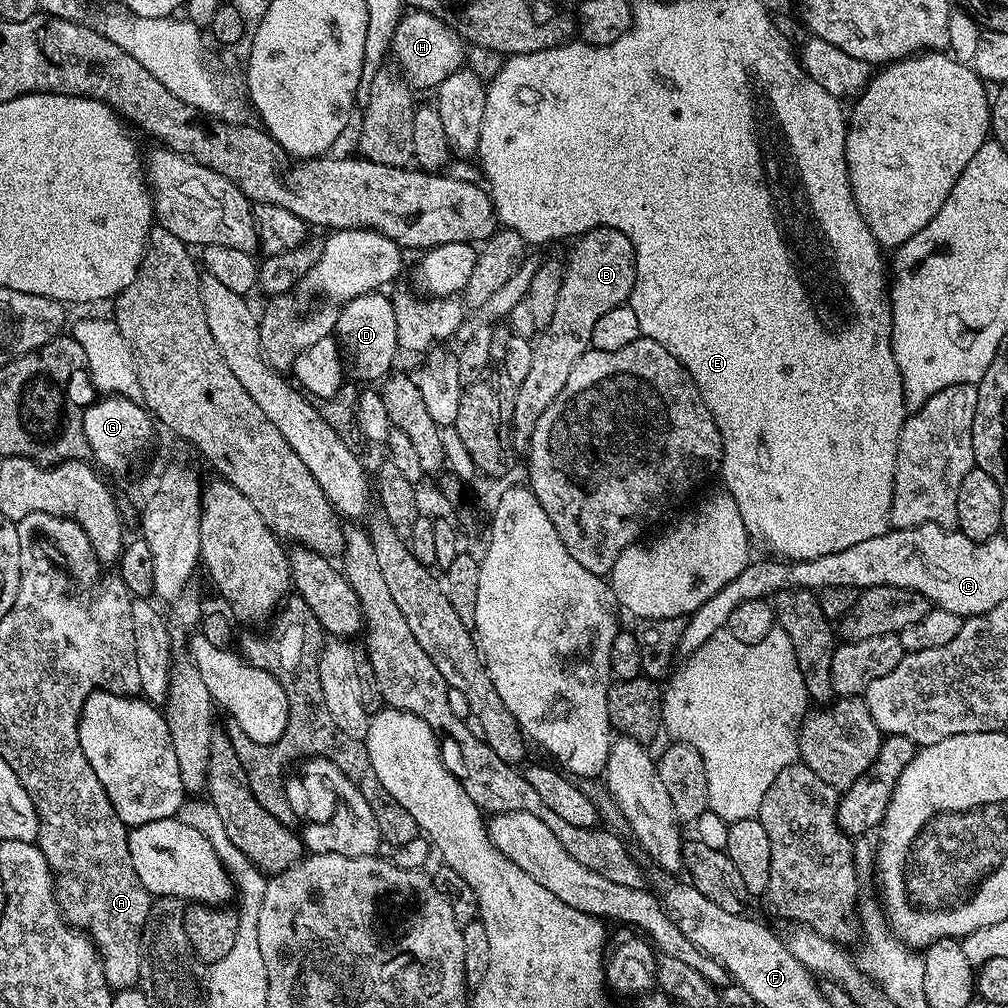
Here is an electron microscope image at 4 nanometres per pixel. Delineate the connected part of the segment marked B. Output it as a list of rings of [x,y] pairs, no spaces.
[[[590,228],[576,242],[576,249],[566,256],[562,290],[554,305],[554,318],[550,318],[547,326],[535,337],[530,370],[521,384],[516,385],[512,415],[512,447],[516,450],[527,449],[538,418],[542,418],[542,414],[546,414],[546,406],[562,394],[562,386],[566,386],[566,378],[570,378],[574,362],[592,348],[592,335],[598,318],[602,318],[606,310],[614,310],[614,306],[629,303],[634,290],[636,255],[630,238],[626,238],[622,230]]]

